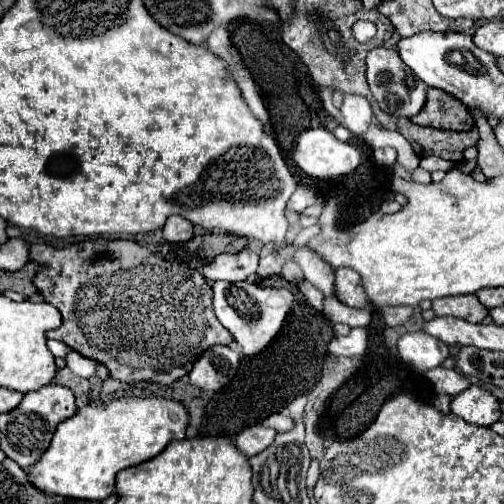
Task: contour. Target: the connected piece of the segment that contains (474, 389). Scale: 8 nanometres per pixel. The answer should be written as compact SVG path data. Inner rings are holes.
M470 386L462 394L454 396L452 412L462 420L478 426L490 426L502 418L498 398L480 386Z

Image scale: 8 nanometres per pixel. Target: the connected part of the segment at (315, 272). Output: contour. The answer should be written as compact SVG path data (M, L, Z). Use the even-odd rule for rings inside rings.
M302 248L296 254L294 260L300 264L304 278L308 282L312 282L316 288L320 288L326 296L332 296L332 292L334 292L334 272L330 270L330 266L326 266L326 262L322 262L318 258L318 254Z

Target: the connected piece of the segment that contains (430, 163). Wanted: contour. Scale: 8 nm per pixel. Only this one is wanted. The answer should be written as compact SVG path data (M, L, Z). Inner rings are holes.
M428 156L428 158L422 158L420 160L420 166L428 172L436 172L436 170L448 171L448 168L454 167L456 164L449 160L442 160L438 156Z

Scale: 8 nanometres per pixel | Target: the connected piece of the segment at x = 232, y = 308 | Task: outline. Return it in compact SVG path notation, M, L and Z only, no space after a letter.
M214 282L214 310L222 326L234 336L236 344L242 348L244 358L254 358L266 350L280 330L284 328L286 316L294 306L294 296L286 288L262 288L248 282Z

